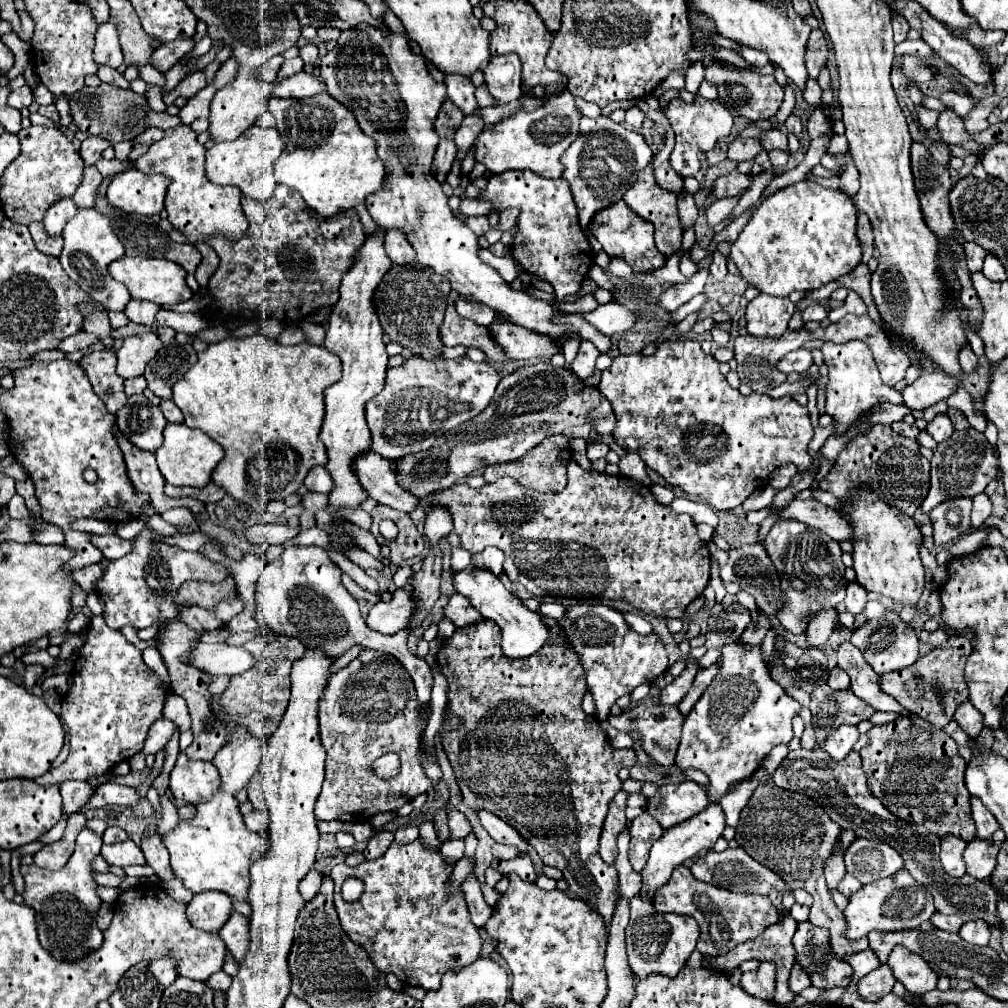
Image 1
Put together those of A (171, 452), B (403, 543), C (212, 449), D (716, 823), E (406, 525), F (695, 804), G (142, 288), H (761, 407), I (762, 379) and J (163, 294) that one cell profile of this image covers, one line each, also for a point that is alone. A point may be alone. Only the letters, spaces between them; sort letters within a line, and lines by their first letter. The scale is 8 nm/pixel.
A C
B E
D
F
G J
H
I

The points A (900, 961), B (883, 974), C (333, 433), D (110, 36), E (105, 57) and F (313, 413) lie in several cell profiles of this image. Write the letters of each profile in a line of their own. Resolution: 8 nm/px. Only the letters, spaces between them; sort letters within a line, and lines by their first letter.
A
B
C
D E
F

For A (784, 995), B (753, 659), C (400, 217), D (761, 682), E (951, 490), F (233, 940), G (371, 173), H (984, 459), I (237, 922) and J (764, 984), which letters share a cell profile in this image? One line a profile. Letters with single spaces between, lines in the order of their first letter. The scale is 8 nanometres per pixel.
A
B D
C
E H
F I
G
J

